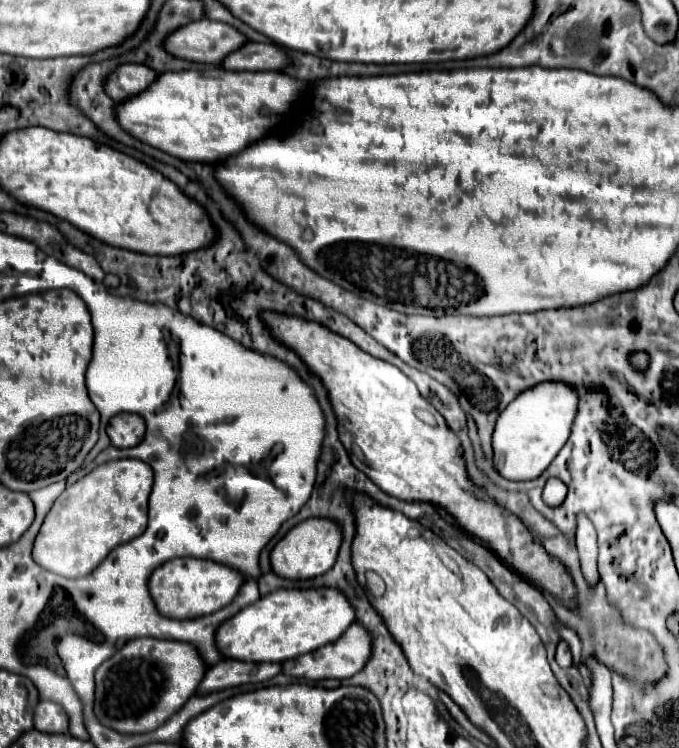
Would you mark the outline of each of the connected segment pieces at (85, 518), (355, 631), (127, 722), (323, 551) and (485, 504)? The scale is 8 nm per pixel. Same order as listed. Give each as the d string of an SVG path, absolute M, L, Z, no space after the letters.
M127 458L127 460L111 460L97 466L85 478L67 486L63 494L53 502L49 514L43 520L43 526L33 544L33 560L47 568L53 574L65 578L81 578L95 570L105 556L119 544L137 538L147 528L147 500L153 486L153 470L143 460Z
M351 624L343 632L343 636L339 636L335 642L325 644L323 648L317 648L315 652L307 652L303 656L297 656L295 660L283 662L281 672L287 676L293 676L293 678L303 678L303 680L327 680L327 678L345 680L363 668L369 654L371 654L371 638L369 638L367 630L359 624Z
M155 638L131 640L97 668L93 712L103 726L115 732L153 732L183 708L183 704L195 694L203 674L205 664L189 644Z
M311 518L299 522L271 550L271 570L287 580L309 580L321 576L335 564L339 544L341 544L341 532L339 526L335 526L335 522L323 518Z
M265 310L261 314L261 318L263 318L263 324L269 328L271 336L275 340L279 340L279 344L287 346L289 350L293 348L295 354L305 362L305 366L315 376L321 378L321 382L329 394L335 418L337 418L337 430L341 436L341 444L345 446L355 468L365 472L381 490L385 490L391 496L397 496L401 500L425 500L431 504L439 504L451 516L455 516L455 520L467 532L479 536L491 548L495 548L497 554L501 558L505 558L515 570L529 574L529 578L533 578L537 584L547 588L557 598L565 600L565 604L571 604L571 600L575 596L575 586L573 586L571 578L567 576L565 568L533 540L533 536L529 534L529 530L525 528L525 524L521 520L517 520L515 516L505 512L501 506L493 504L483 492L479 492L469 482L467 472L465 472L465 464L463 464L463 456L461 456L459 438L447 428L443 416L429 404L429 400L425 400L419 394L415 384L397 366L383 362L367 352L361 352L361 348L357 344L351 344L351 340L347 340L345 336L339 336L339 334L331 332L327 326L317 324L313 320L305 320L301 316L279 314L273 310Z

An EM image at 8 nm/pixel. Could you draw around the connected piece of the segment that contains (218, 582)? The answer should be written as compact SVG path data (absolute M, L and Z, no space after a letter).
M173 558L153 570L149 578L149 594L163 616L197 618L227 606L235 598L241 584L243 576L237 570L227 568L223 564L201 558Z

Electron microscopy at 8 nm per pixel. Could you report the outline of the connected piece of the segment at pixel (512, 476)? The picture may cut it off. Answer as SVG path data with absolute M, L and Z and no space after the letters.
M547 382L521 392L497 418L493 432L493 468L507 480L525 482L539 478L553 462L571 434L575 420L575 392L567 384Z

